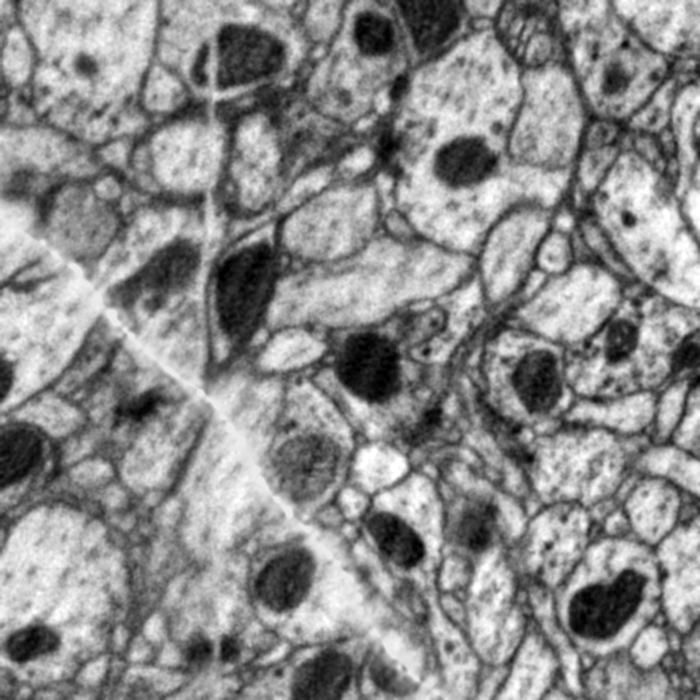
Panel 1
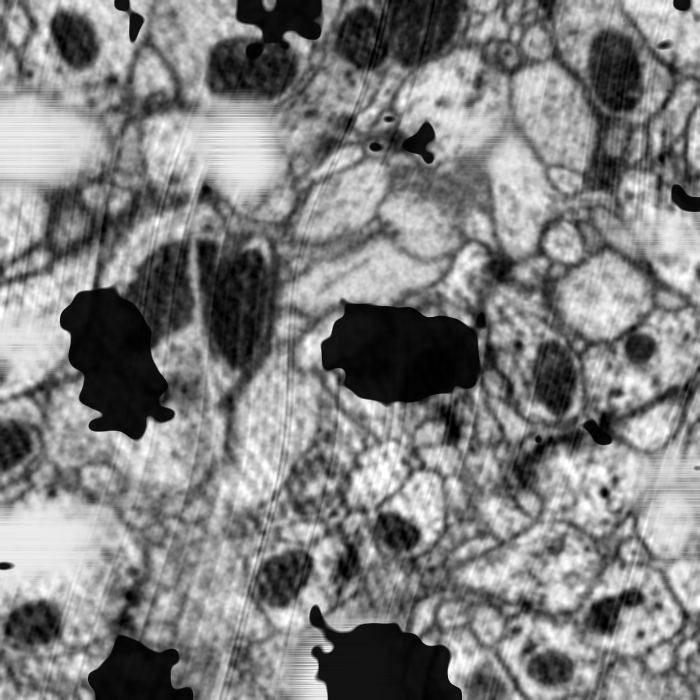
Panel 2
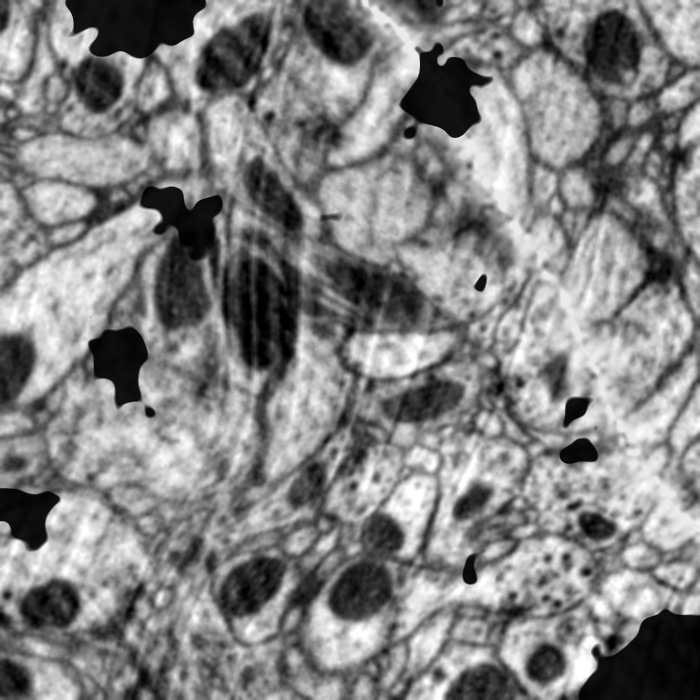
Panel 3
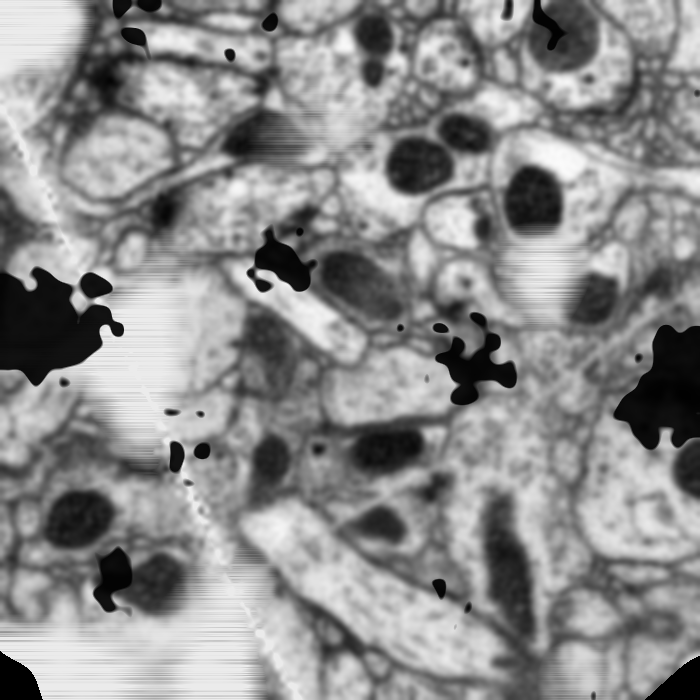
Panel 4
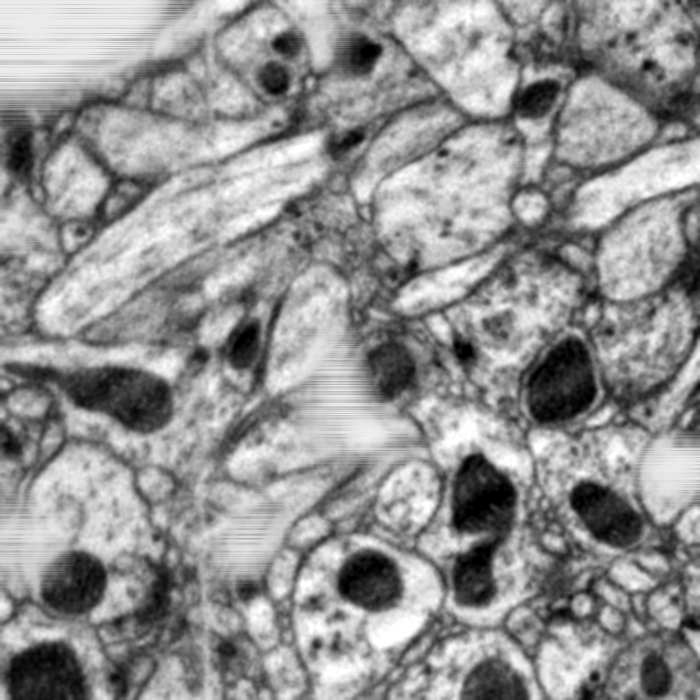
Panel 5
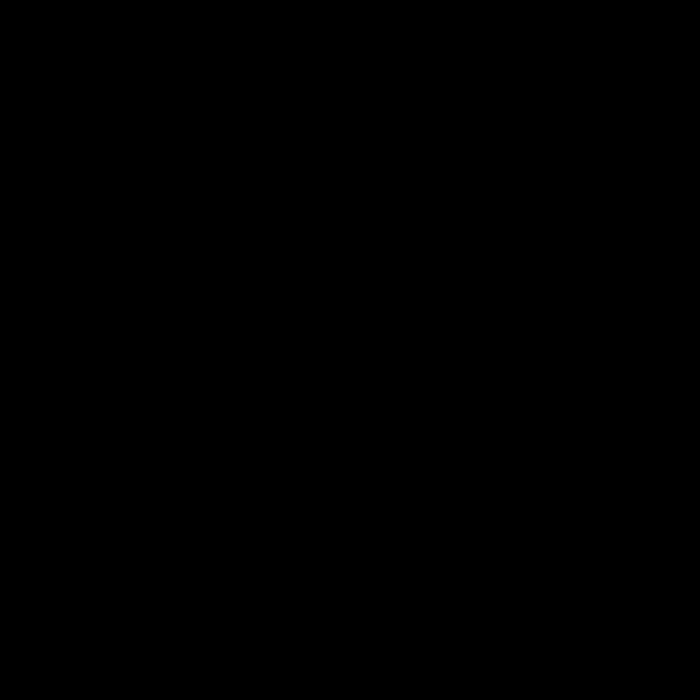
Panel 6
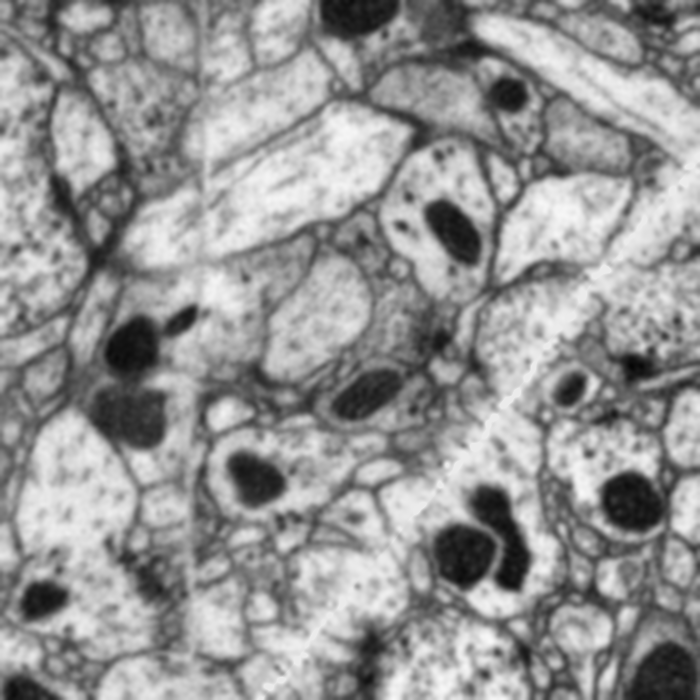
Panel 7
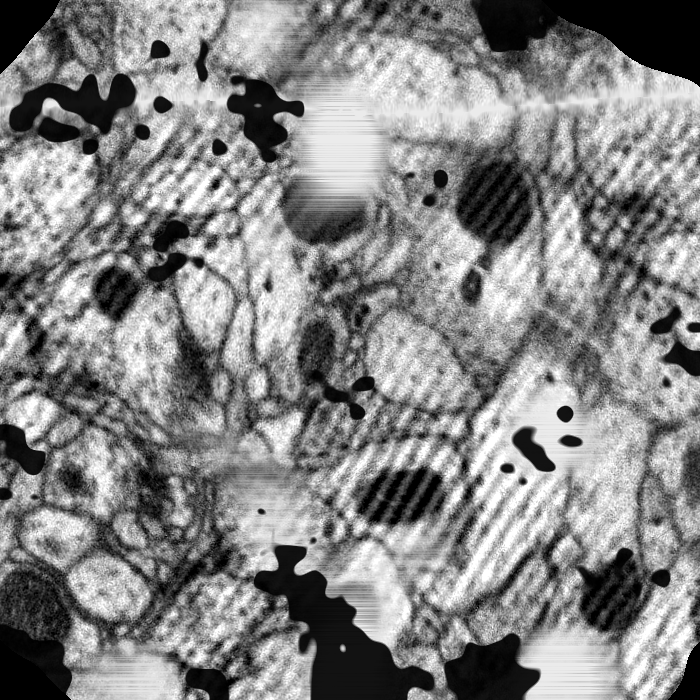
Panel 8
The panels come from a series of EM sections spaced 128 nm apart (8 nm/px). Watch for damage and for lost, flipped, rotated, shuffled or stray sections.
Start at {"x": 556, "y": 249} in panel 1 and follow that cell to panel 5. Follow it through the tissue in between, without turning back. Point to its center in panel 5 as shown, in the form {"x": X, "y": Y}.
{"x": 532, "y": 206}

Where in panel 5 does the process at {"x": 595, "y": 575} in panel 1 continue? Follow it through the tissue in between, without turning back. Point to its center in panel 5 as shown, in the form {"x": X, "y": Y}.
{"x": 667, "y": 605}

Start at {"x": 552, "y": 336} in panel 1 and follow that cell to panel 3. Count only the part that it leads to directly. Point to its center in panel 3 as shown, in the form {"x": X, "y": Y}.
{"x": 608, "y": 263}

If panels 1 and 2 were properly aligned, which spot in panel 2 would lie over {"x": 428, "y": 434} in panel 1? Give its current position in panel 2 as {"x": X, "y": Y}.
{"x": 445, "y": 435}

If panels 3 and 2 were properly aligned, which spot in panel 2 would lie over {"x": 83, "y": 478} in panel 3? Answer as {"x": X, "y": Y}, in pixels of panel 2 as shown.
{"x": 73, "y": 461}

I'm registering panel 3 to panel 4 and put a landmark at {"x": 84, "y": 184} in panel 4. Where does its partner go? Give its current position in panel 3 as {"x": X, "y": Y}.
{"x": 612, "y": 202}

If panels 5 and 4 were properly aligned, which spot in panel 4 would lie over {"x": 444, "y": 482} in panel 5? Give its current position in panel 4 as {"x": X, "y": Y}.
{"x": 428, "y": 200}

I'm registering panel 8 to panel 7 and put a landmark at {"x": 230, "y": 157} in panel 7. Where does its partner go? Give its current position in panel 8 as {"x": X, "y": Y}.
{"x": 594, "y": 379}

